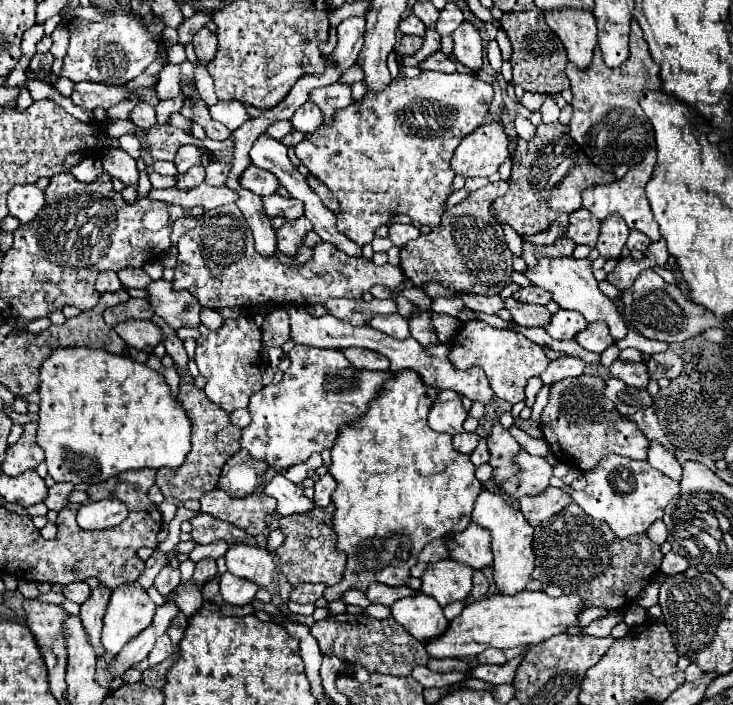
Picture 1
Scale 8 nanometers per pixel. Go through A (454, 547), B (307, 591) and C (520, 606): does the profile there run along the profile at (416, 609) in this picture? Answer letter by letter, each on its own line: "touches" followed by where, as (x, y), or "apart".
A: apart
B: apart
C: touches (439, 634)

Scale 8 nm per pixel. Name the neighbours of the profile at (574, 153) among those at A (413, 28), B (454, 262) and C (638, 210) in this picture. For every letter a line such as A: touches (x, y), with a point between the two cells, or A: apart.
A: apart
B: touches (502, 195)
C: touches (593, 186)

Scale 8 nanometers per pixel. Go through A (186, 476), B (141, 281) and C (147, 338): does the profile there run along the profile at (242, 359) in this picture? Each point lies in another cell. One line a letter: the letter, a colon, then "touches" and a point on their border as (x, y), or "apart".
A: touches (215, 402)
B: apart
C: apart

